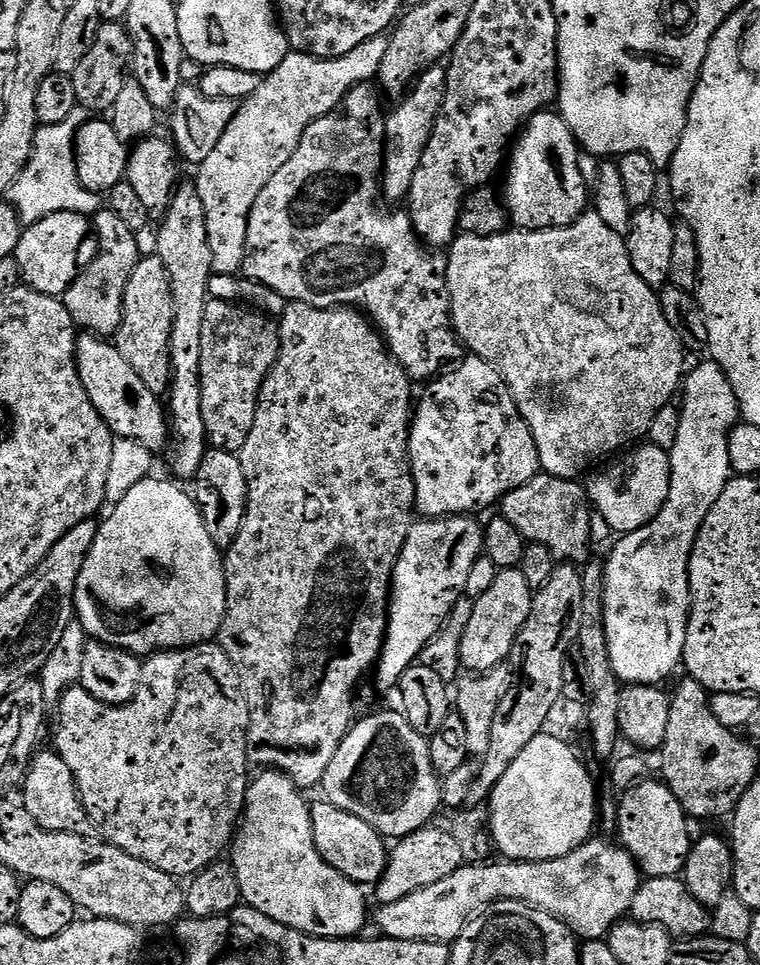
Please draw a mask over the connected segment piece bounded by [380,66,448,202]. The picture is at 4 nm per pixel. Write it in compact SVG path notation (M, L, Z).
M444 66L427 68L421 72L414 87L399 101L399 108L387 117L388 125L384 135L384 166L380 174L383 199L407 201L408 191L418 171L418 162L426 154L430 134L442 110L444 92L448 88L448 69Z

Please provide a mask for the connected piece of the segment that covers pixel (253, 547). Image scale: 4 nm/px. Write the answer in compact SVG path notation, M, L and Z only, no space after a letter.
M295 302L285 303L284 313L278 318L280 326L280 353L276 359L276 365L270 370L270 374L264 380L264 385L260 388L260 404L254 414L254 426L250 426L250 438L246 438L246 446L242 446L238 453L242 462L242 470L246 474L246 486L248 487L248 509L246 518L242 518L242 530L238 530L238 538L223 553L224 577L226 578L226 610L220 623L218 633L218 643L222 651L228 655L230 662L240 671L240 681L244 687L244 693L248 699L248 709L250 710L250 722L248 723L248 763L260 770L275 770L284 773L293 780L296 787L301 790L309 790L315 786L323 785L326 769L330 766L330 761L334 759L334 754L342 742L344 735L354 723L357 715L356 704L352 699L356 696L356 687L360 684L364 672L371 673L375 669L379 659L380 651L384 649L384 632L388 628L388 601L390 599L390 589L392 586L392 575L396 569L398 558L404 549L406 538L410 534L414 523L414 513L416 512L416 487L412 477L412 462L408 458L408 433L412 423L414 411L414 396L412 400L412 387L414 381L406 374L406 370L392 357L388 351L384 337L376 331L371 320L364 315L363 311L355 308L315 308L309 304L297 304Z

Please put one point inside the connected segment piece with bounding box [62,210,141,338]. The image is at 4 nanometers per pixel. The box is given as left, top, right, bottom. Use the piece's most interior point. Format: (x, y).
(96, 299)

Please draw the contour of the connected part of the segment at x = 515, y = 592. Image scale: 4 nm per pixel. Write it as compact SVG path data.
M502 568L497 571L494 583L486 594L475 597L474 614L470 614L470 623L466 625L466 634L462 634L462 665L469 673L483 674L492 668L499 668L505 663L504 659L512 656L512 647L526 622L530 618L534 590L522 578L519 568Z

